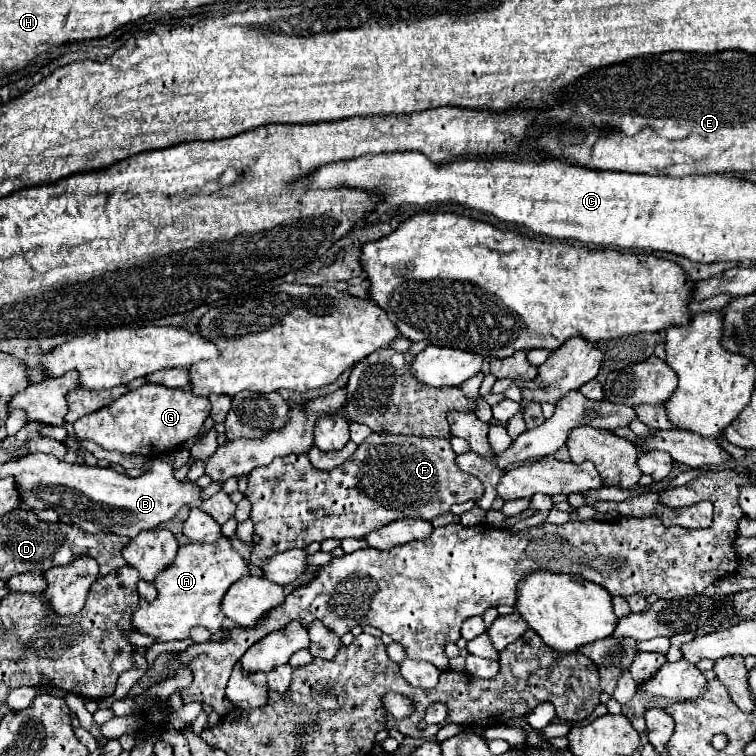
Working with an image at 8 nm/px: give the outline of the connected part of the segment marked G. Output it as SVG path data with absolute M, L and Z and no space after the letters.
M147 383L119 397L111 405L77 419L73 427L77 437L91 439L107 451L155 457L167 449L183 445L187 439L197 435L203 421L209 417L209 411L209 399L195 395L191 389L169 389Z

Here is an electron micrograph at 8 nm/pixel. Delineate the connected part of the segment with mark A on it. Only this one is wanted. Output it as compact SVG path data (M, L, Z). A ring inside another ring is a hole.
M221 537L219 543L211 545L183 545L179 547L177 559L155 579L159 597L153 603L141 601L139 609L133 613L133 625L139 633L151 635L157 641L187 639L191 629L205 627L211 635L221 631L225 615L221 611L221 601L227 589L241 577L249 577L247 561L231 547L229 537Z

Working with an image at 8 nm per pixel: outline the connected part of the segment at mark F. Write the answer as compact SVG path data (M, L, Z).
M371 433L369 439L365 439L365 443L357 447L349 463L343 463L341 467L335 467L331 471L321 471L313 467L307 455L287 455L275 459L269 467L257 467L249 473L245 493L253 505L251 519L255 523L255 533L263 539L253 545L251 563L263 567L273 555L289 551L293 547L307 547L313 541L341 541L347 537L363 539L371 531L405 517L431 521L447 513L455 503L479 501L483 495L483 483L477 477L457 469L455 453L451 451L449 439Z

